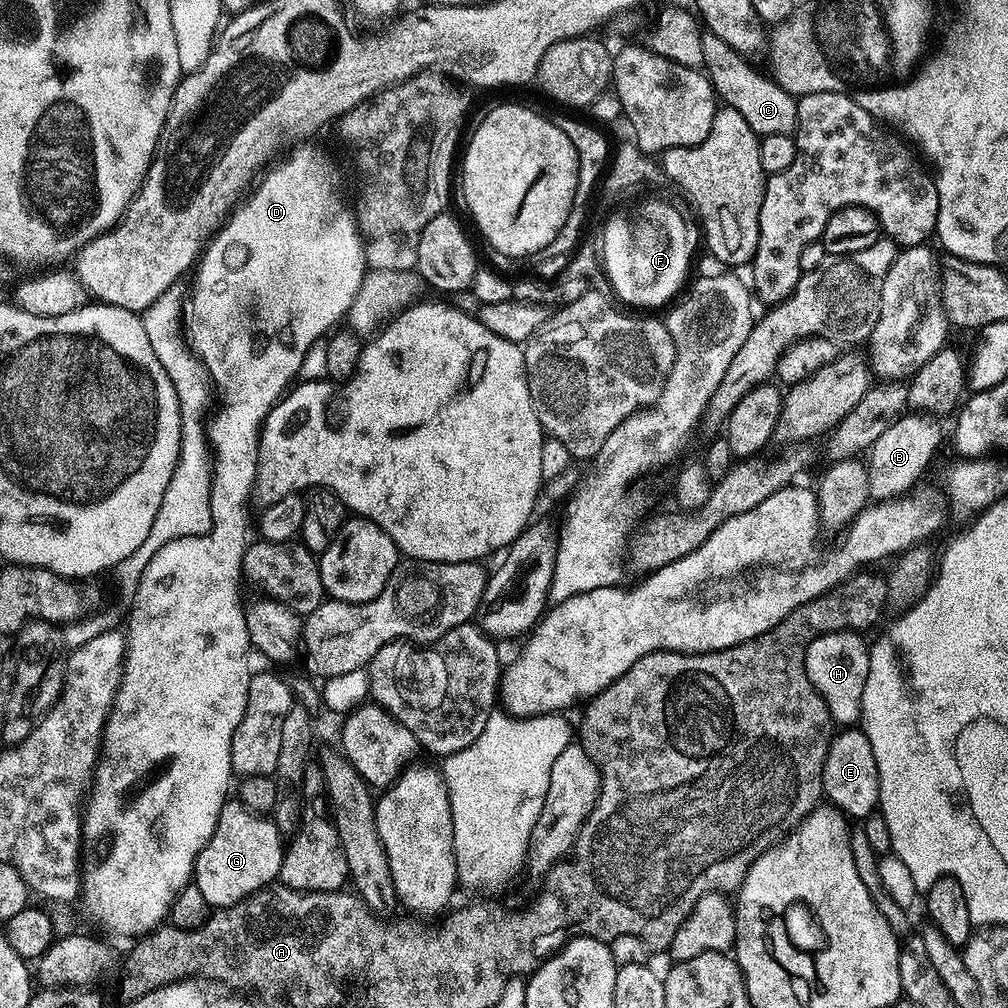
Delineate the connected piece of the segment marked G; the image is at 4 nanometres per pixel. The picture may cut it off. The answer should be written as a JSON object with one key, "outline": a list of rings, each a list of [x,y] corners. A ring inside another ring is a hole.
{"outline":[[[236,798],[224,803],[214,834],[196,859],[194,882],[208,905],[213,909],[235,909],[250,894],[267,889],[267,884],[279,877],[282,866],[286,844],[283,839],[280,841],[280,836],[282,832],[276,827],[275,819],[252,812]]]}

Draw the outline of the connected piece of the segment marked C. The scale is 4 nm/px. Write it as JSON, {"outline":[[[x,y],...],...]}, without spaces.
{"outline":[[[705,31],[701,35],[702,50],[704,51],[703,71],[706,73],[708,81],[716,91],[717,97],[727,107],[738,110],[742,118],[746,118],[750,130],[754,130],[756,136],[769,136],[770,134],[793,135],[796,130],[796,119],[798,110],[796,109],[797,97],[790,95],[782,86],[776,83],[775,79],[762,76],[755,72],[747,64],[745,57],[739,52],[733,51],[722,38],[718,38],[713,32]]]}

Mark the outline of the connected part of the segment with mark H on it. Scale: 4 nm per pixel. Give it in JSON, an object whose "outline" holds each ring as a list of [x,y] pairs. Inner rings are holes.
{"outline":[[[845,630],[827,632],[810,642],[806,650],[804,665],[806,674],[818,690],[818,694],[826,702],[832,715],[832,723],[836,726],[856,726],[860,724],[862,710],[862,690],[866,690],[866,674],[870,670],[868,657],[869,645],[859,631]]]}

